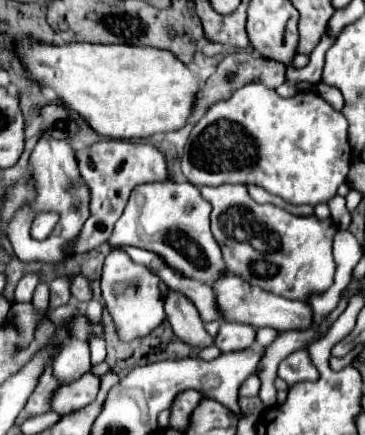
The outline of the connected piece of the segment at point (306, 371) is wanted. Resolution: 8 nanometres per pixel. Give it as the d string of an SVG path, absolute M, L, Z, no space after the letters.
M296 350L292 352L288 358L284 358L278 366L278 376L288 384L294 386L296 382L302 380L318 380L318 370L314 368L314 364L310 364L310 354L308 350Z

